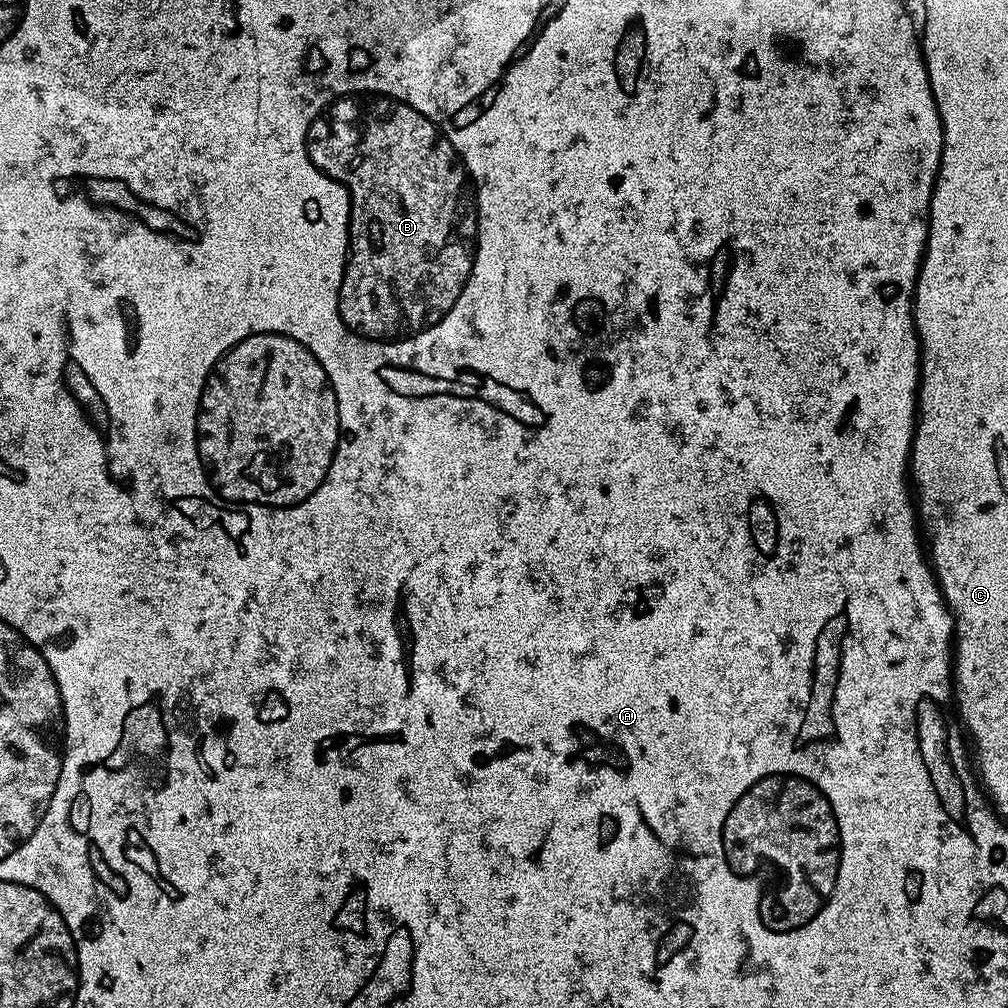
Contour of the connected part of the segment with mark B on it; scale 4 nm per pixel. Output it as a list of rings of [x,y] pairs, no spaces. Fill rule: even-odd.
[[[353,94],[332,101],[306,129],[306,143],[308,157],[317,170],[338,181],[352,197],[350,251],[340,287],[344,325],[359,336],[384,342],[384,332],[380,332],[384,324],[421,324],[423,328],[437,324],[444,317],[440,313],[440,284],[448,276],[440,276],[440,256],[436,256],[436,268],[432,268],[432,260],[424,260],[424,252],[444,248],[440,224],[476,224],[474,188],[452,143],[409,104],[375,94]],[[428,288],[436,288],[436,296],[424,296]],[[428,308],[436,308],[436,312],[428,316]]]

